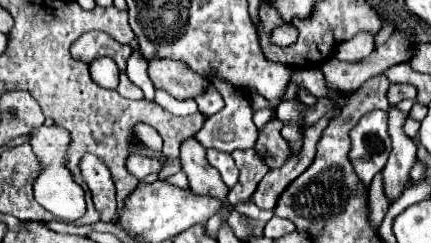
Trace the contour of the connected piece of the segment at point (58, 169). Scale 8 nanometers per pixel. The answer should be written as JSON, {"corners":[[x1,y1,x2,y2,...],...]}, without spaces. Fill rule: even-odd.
{"corners":[[45,125,40,126,39,128,36,128,32,131,31,133,31,137,29,140,30,145,32,146,33,150,35,150,35,154,37,154,37,156,39,156,39,160,41,160,41,164,43,164,43,172,41,172,41,176,39,176,39,178,37,178,37,180,35,180,35,184,33,184,33,190,35,190,35,200,37,200,37,202,39,202,39,204,41,204,41,206,43,206,43,208,45,208,45,210,49,210,49,212,51,212,51,214,53,214,53,216,57,216,57,218,63,218,63,220,67,220,67,222,73,222,73,220,79,220,79,218,81,218,81,216,83,216,83,214,85,214,85,210,87,210,87,204,85,204,85,192,83,192,83,188,81,188,81,186,79,186,79,184,77,184,77,182,75,182,75,180,73,180,73,176,71,176,71,172,69,172,69,170,67,170,67,166,66,166,66,162,67,162,67,151,69,148,69,144,71,142,71,137,70,134,63,128,61,127,57,127,55,125,47,127],[55,142,57,142,58,144,58,152,57,150,55,150,55,152,53,152,53,150,43,150,43,147,55,144]]}

